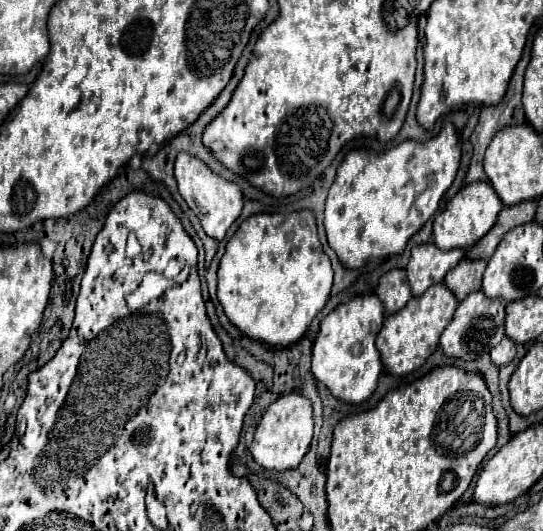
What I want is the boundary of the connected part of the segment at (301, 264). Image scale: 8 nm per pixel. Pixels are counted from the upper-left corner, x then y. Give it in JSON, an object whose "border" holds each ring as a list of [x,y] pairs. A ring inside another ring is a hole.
{"border":[[[297,211],[289,215],[281,213],[257,213],[241,223],[237,233],[227,243],[225,255],[219,265],[219,285],[217,299],[229,317],[229,321],[245,333],[249,339],[289,347],[297,343],[317,313],[329,299],[333,283],[333,269],[329,257],[323,253],[323,247],[317,237],[317,225],[311,211]]]}

